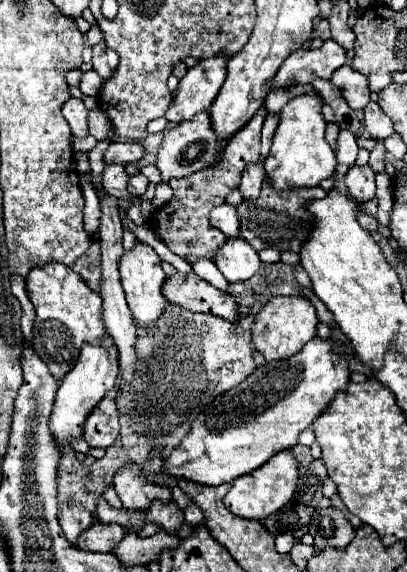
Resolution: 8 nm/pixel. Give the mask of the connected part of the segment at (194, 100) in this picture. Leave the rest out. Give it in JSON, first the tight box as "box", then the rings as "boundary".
{"box":[164,55,226,123],"boundary":[[[224,55],[202,59],[194,67],[188,67],[186,75],[178,83],[178,89],[172,93],[172,103],[164,117],[170,123],[182,123],[186,119],[192,119],[196,113],[210,111],[224,83],[224,77],[226,77]]]}

